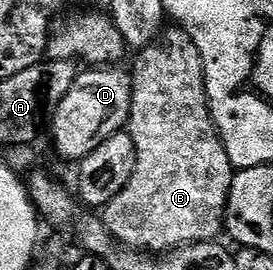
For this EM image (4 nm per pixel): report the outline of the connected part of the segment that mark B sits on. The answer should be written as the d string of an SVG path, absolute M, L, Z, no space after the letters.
M171 24L160 30L158 38L140 49L134 56L136 56L135 67L130 67L129 70L132 80L132 106L125 130L131 134L133 144L136 145L137 164L133 176L129 176L129 184L125 188L121 188L121 192L117 192L117 196L113 196L113 200L108 206L102 207L103 223L109 228L116 228L115 226L211 226L213 233L222 235L225 230L227 197L237 171L229 160L229 152L225 152L225 144L219 138L215 125L211 123L201 52L197 52L197 44L193 44L191 37L180 26Z

